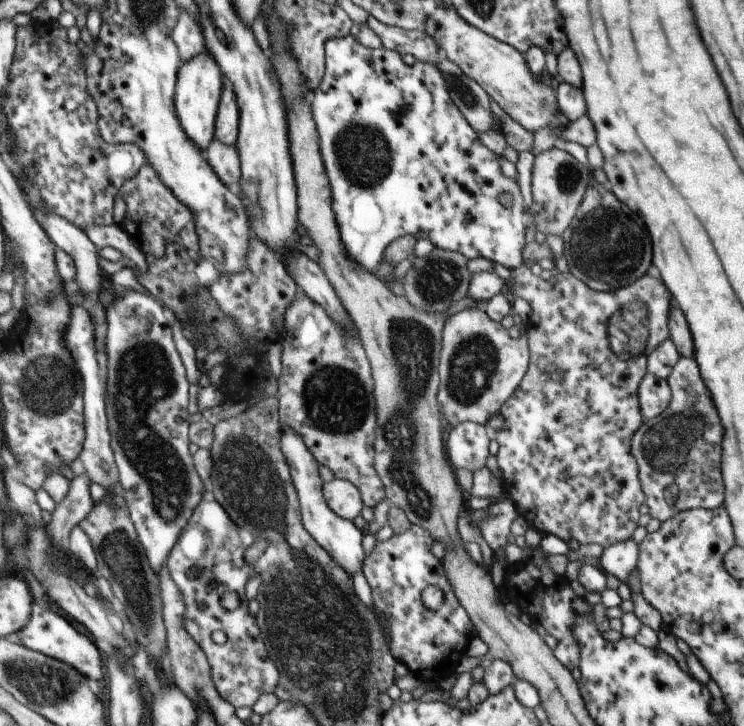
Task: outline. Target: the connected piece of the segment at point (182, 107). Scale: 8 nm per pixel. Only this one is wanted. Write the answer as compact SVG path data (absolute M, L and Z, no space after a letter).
M204 50L185 63L181 63L175 96L176 109L183 129L190 136L191 141L205 151L205 155L206 149L213 142L216 134L217 112L220 110L223 88L226 84L224 72L216 58L206 51Z

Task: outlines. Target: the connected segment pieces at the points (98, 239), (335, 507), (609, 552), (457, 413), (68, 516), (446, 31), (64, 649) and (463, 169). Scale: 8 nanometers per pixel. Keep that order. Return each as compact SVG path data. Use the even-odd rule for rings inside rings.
M113 222L111 225L88 227L84 232L98 249L115 248L125 258L132 260L142 275L148 270L145 254L139 249L139 245L135 245L130 240L130 237L120 228L120 225Z
M346 479L325 481L322 492L328 506L342 518L354 520L364 508L359 488Z
M630 538L626 542L604 548L600 564L602 564L606 575L612 574L621 582L626 583L630 575L637 570L639 556L639 545Z
M483 307L468 308L446 319L442 332L442 354L440 362L440 392L437 399L441 413L452 426L464 421L474 421L486 425L491 416L498 413L502 405L517 391L520 381L529 367L529 344L527 330L517 339L508 335L508 331L499 322L493 321Z
M75 476L69 482L68 494L56 505L52 521L47 526L49 537L57 551L62 551L70 531L82 522L96 506L90 497L89 476Z
M437 6L434 13L427 16L423 29L435 40L437 47L446 52L447 58L474 79L522 128L535 133L541 128L563 127L568 122L562 114L554 115L555 86L548 88L533 75L524 54L468 24L453 6Z
M41 603L35 605L33 616L26 628L21 628L16 634L20 640L20 645L72 665L79 673L92 680L92 683L97 684L104 678L102 658L100 658L100 652L94 646L94 642L90 642L88 636L78 632L66 618L59 616L51 609L46 609Z
M350 34L344 38L330 39L326 42L324 50L325 73L314 91L310 103L312 116L319 134L319 151L330 183L332 208L346 254L363 269L366 269L366 272L374 273L378 268L379 261L383 258L385 248L399 236L412 235L417 239L427 238L434 244L435 248L462 253L467 259L487 258L493 263L498 262L498 264L506 266L510 270L522 265L523 248L526 244L524 235L530 219L523 203L520 187L514 179L506 177L502 173L500 158L482 144L478 138L478 133L468 124L460 109L450 98L449 86L437 65L438 62L432 64L416 61L409 66L402 61L402 55L395 50L384 47L371 49L362 45L357 37ZM502 192L512 196L510 208L505 208L504 204L500 202L498 196Z

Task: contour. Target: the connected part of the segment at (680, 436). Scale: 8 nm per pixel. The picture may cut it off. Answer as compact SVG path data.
M681 356L668 375L667 381L671 388L668 408L653 419L645 420L634 433L631 442L631 453L638 465L638 476L645 494L645 504L649 508L651 518L657 518L660 522L688 509L718 508L723 506L725 497L725 484L720 470L722 424L718 420L718 412L714 408L710 392L704 386L696 359Z

